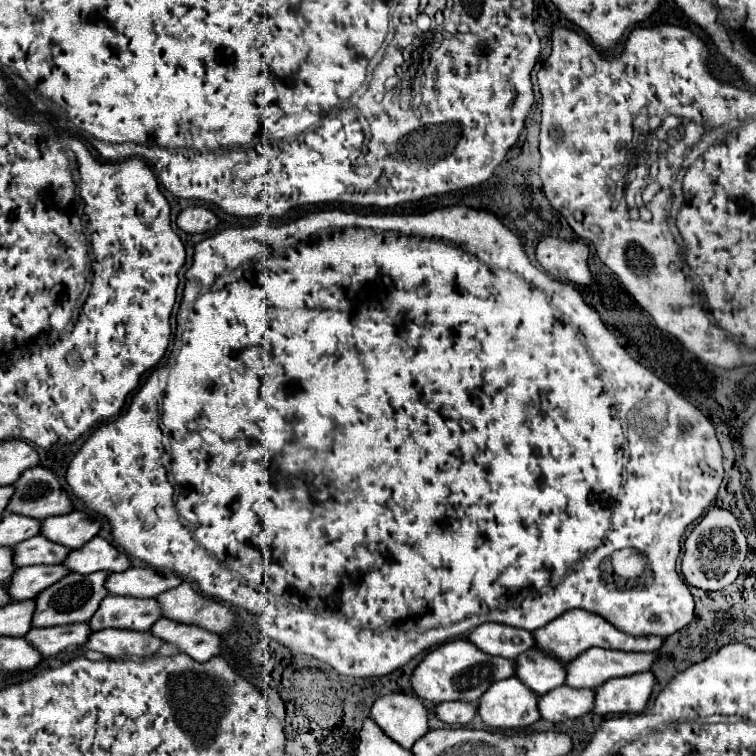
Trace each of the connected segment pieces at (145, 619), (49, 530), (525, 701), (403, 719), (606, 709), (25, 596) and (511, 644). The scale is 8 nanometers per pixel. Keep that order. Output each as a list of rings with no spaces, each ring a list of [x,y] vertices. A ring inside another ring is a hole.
[[[106,596],[88,620],[92,632],[104,628],[128,628],[148,632],[148,628],[160,620],[160,604],[148,598],[128,598],[128,596]]]
[[[70,512],[62,516],[52,516],[42,520],[40,536],[46,536],[50,542],[62,544],[70,550],[80,548],[100,530],[100,522],[90,520],[84,512]]]
[[[512,676],[492,684],[480,696],[478,716],[490,728],[524,728],[540,720],[536,702],[538,698]]]
[[[388,694],[378,698],[370,710],[370,718],[388,738],[406,750],[428,732],[428,712],[420,698],[412,694]]]
[[[640,672],[632,676],[612,678],[600,688],[594,688],[594,708],[592,714],[626,714],[642,712],[652,694],[654,678],[650,672]]]
[[[60,564],[58,566],[16,568],[14,574],[10,576],[10,580],[6,582],[6,592],[12,602],[30,600],[32,596],[36,596],[36,592],[48,588],[50,584],[60,580],[60,576],[66,576],[66,574],[68,574],[66,568],[62,568]]]
[[[488,622],[478,628],[474,628],[468,634],[468,640],[490,656],[500,656],[514,660],[520,652],[526,652],[532,648],[532,634],[516,628],[508,628],[504,624]]]

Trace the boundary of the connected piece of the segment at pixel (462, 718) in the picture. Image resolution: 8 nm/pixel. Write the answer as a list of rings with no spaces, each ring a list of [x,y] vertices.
[[[442,702],[436,706],[436,718],[446,724],[468,724],[476,714],[476,706],[464,702]]]

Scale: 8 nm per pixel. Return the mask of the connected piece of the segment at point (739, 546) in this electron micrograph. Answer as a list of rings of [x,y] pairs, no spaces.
[[[710,506],[684,542],[684,556],[682,556],[684,580],[700,590],[722,590],[738,578],[746,554],[748,554],[746,536],[736,516],[730,510]]]

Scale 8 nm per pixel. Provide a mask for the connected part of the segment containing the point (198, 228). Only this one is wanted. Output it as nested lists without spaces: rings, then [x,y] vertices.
[[[190,206],[178,214],[176,224],[188,234],[202,234],[212,230],[218,224],[218,218],[206,206]]]

